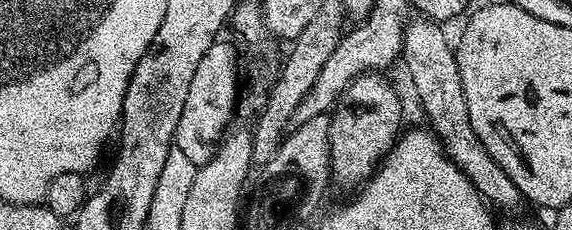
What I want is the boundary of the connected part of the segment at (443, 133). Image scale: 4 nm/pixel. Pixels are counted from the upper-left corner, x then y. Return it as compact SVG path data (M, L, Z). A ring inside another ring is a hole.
M416 18L405 27L404 50L402 60L408 63L408 76L412 79L412 88L428 115L427 123L431 131L436 133L444 152L470 178L470 182L478 190L481 198L493 209L501 208L504 214L512 214L519 204L523 205L523 194L510 182L510 174L490 158L490 150L482 146L482 138L474 130L470 122L470 110L466 110L466 94L462 90L462 74L458 70L458 62L453 45L448 45L439 23L427 18ZM432 123L432 124L431 124ZM496 207L496 208L495 208Z

